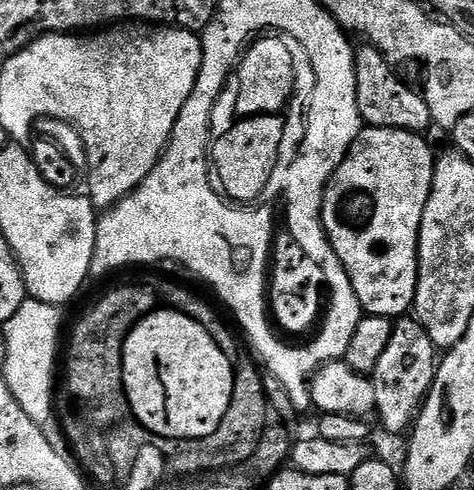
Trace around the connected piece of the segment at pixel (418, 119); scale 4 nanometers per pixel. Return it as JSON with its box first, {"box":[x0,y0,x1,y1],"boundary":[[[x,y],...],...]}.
{"box":[354,45,431,132],"boundary":[[[362,45],[357,48],[354,56],[356,69],[356,101],[362,114],[363,124],[371,127],[391,127],[401,131],[425,132],[426,126],[431,126],[430,110],[426,104],[426,96],[414,91],[406,83],[401,83],[394,76],[395,68],[377,48]]]}

